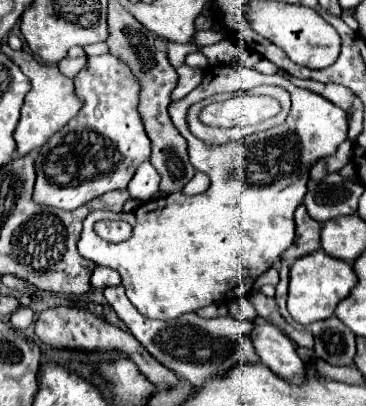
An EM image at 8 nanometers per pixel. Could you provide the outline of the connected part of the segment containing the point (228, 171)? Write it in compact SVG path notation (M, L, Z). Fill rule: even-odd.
M240 64L210 66L204 74L202 84L194 88L190 94L186 94L184 98L172 102L168 106L168 112L170 112L174 126L188 142L188 154L190 154L192 166L210 176L208 190L198 196L170 194L166 198L144 202L138 206L138 210L132 210L128 214L124 212L114 214L108 210L92 212L84 220L82 238L78 242L78 250L84 258L96 264L102 264L102 266L110 266L120 272L126 296L136 306L138 312L142 312L148 318L160 318L160 320L178 318L184 312L196 312L202 306L222 302L224 298L232 294L236 286L240 284L252 286L260 274L274 268L280 262L282 252L294 240L294 210L307 192L308 172L312 168L310 164L316 164L320 158L334 156L336 148L346 140L346 112L340 106L332 104L330 100L310 90L296 88L284 76L260 74ZM260 84L274 84L290 92L292 108L282 126L276 126L272 132L264 132L264 134L256 132L256 136L248 136L248 140L238 140L238 142L228 142L228 144L218 144L218 146L204 144L202 140L196 140L196 136L192 136L188 122L186 122L186 114L192 104L212 94L232 92L232 90L252 90L254 86L260 86ZM100 220L130 222L134 228L132 238L120 244L106 242L94 232L94 224Z

